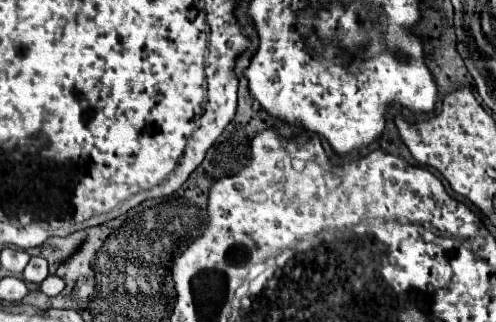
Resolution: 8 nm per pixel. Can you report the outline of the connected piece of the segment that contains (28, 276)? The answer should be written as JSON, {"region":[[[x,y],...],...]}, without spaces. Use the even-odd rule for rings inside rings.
{"region":[[[34,256],[34,258],[30,258],[28,266],[24,268],[22,278],[24,278],[26,282],[36,282],[36,284],[40,284],[48,274],[50,274],[50,272],[48,272],[46,260],[44,260],[42,256]]]}

